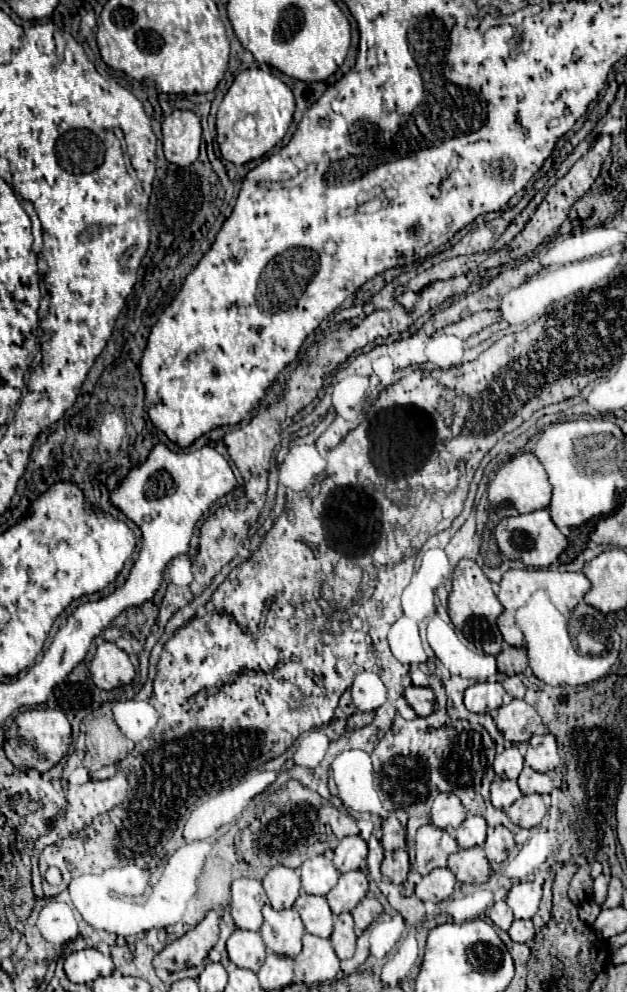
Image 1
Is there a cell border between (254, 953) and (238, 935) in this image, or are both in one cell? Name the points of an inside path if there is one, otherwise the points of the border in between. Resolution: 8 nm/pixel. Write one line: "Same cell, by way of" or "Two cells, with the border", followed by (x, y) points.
Same cell, by way of (248, 944)

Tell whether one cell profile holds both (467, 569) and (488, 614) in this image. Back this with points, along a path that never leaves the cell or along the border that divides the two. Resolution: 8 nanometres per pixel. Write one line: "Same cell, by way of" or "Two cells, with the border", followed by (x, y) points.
Same cell, by way of (475, 597)

